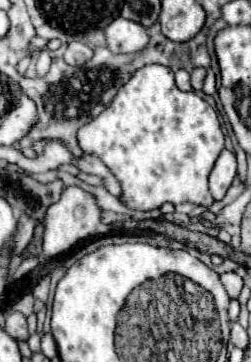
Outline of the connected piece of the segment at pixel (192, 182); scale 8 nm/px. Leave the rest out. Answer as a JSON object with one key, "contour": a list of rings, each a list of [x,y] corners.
{"contour":[[[155,63],[137,69],[131,79],[117,91],[109,107],[105,107],[101,115],[77,131],[77,143],[85,155],[97,155],[115,175],[121,185],[119,201],[123,201],[129,209],[153,211],[167,201],[173,205],[189,201],[207,209],[213,203],[213,197],[207,189],[207,177],[225,143],[217,113],[193,91],[181,91],[175,85],[173,71],[165,65]]]}

